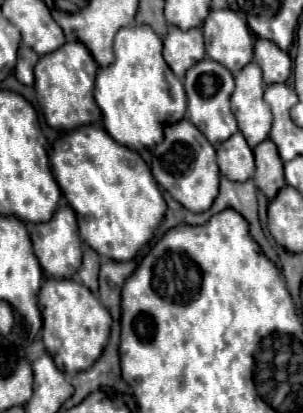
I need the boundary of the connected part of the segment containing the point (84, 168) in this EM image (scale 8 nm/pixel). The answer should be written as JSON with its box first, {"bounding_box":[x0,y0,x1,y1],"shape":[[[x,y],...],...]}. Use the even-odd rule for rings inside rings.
{"bounding_box":[51,125,167,261],"shape":[[[83,125],[53,145],[51,171],[77,215],[81,239],[99,255],[131,261],[155,235],[167,211],[163,193],[149,165],[133,149],[117,145],[105,129]]]}

